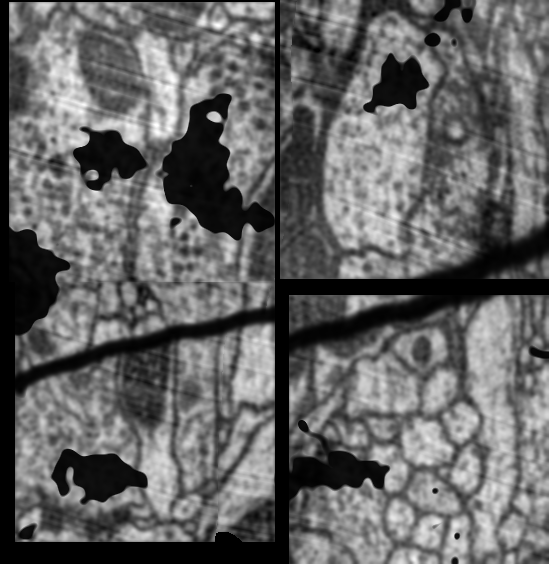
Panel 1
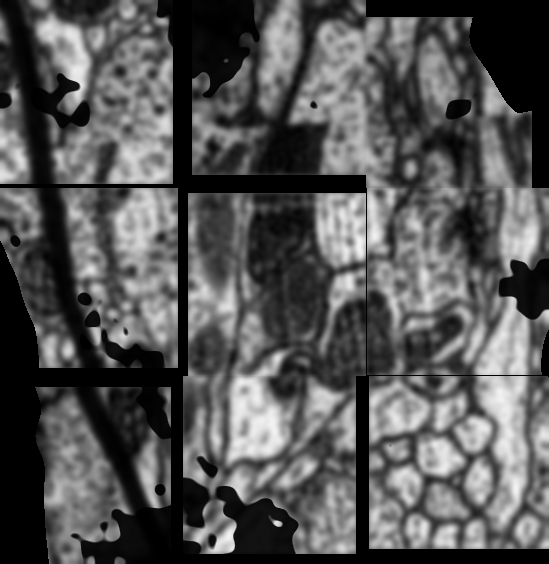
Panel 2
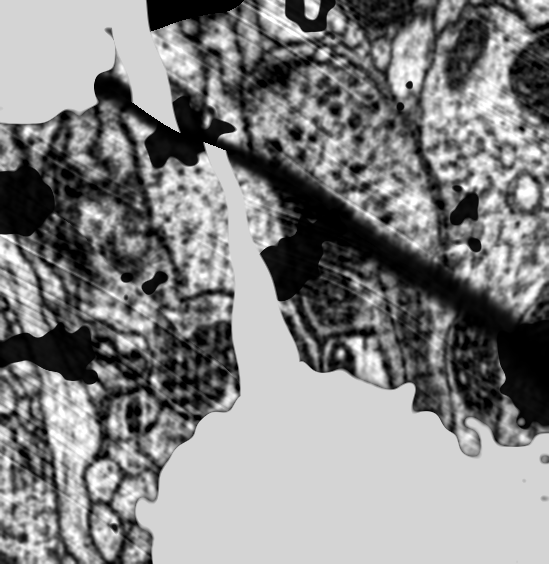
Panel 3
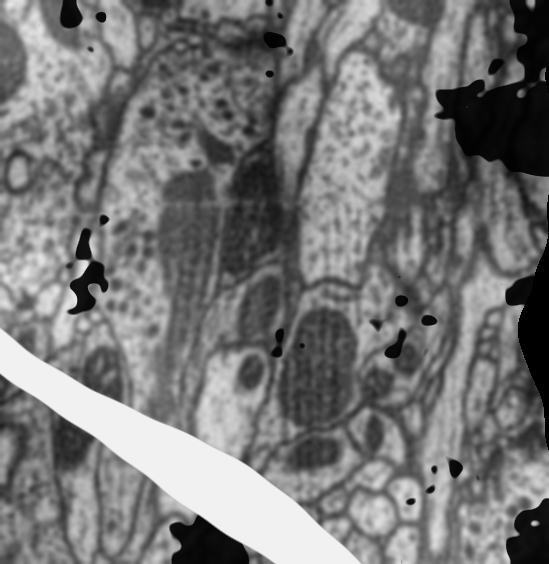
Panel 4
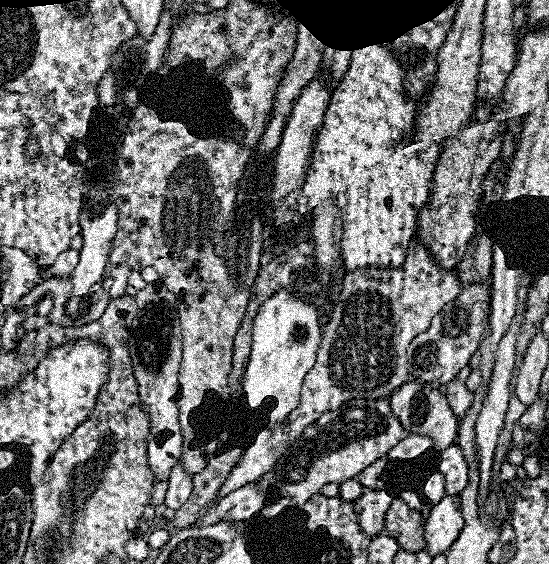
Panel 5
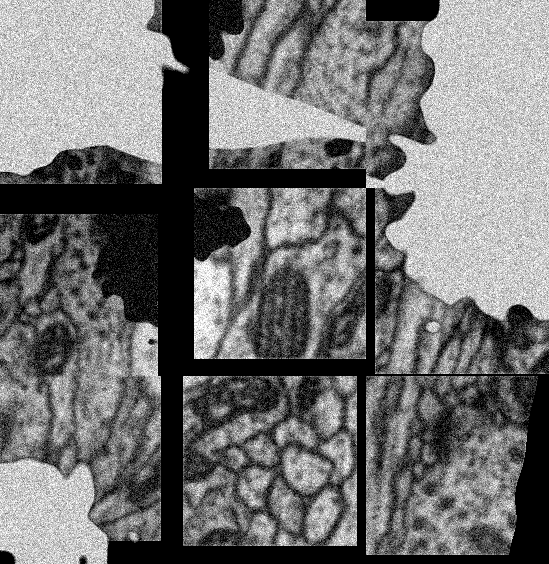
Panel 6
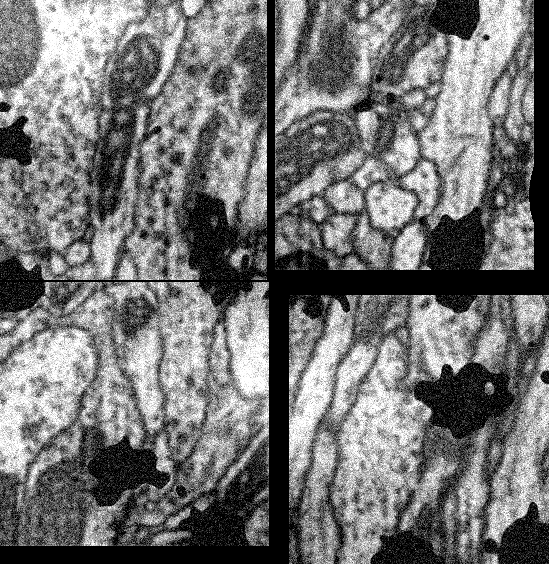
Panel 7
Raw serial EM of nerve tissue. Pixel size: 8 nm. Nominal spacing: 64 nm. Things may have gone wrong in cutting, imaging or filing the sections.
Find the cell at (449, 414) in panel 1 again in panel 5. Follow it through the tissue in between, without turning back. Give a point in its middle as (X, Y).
(451, 462)

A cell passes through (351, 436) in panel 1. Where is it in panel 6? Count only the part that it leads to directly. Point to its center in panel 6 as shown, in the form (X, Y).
(235, 459)

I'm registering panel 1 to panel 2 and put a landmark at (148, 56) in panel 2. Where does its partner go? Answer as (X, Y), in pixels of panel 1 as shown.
(234, 69)

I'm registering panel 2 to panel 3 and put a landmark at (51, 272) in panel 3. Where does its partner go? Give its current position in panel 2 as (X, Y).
(480, 245)

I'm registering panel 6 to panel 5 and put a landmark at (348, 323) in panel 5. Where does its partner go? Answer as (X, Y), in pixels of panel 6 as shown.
(266, 294)

